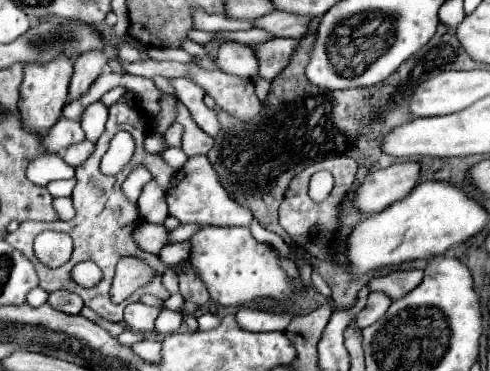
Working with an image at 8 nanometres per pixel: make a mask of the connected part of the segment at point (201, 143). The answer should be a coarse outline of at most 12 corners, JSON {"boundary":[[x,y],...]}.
{"boundary":[[177,100],[175,122],[185,126],[183,152],[187,156],[209,154],[213,138],[191,118]]}

